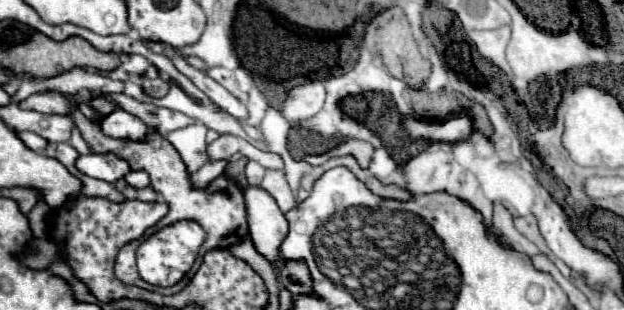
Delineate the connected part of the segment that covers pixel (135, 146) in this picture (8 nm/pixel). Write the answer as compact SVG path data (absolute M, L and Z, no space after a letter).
M53 91L35 93L35 95L27 97L27 99L23 99L23 101L19 103L19 107L21 107L21 109L35 109L35 111L45 114L57 113L57 115L69 115L69 117L75 121L77 129L81 131L83 139L91 145L93 153L115 153L117 157L129 161L131 169L143 169L143 171L147 171L149 177L151 177L153 189L167 201L169 213L167 213L155 227L151 227L139 241L135 239L135 241L127 243L127 245L119 251L117 261L115 261L115 275L117 275L123 283L149 289L149 285L139 277L139 271L137 271L137 261L135 261L137 245L139 245L141 241L145 241L149 235L153 235L155 231L159 231L159 229L163 229L163 227L167 227L167 225L171 225L171 223L175 223L175 221L181 221L181 219L197 221L197 223L205 229L205 233L207 233L207 239L205 239L205 243L201 245L199 255L197 255L197 261L195 261L193 269L189 271L189 275L195 273L195 269L199 267L199 263L201 263L201 259L203 259L203 255L205 255L207 251L211 251L211 249L229 249L229 247L233 247L235 243L239 243L239 241L243 241L243 239L247 237L249 227L247 227L247 213L245 213L243 189L241 189L235 181L231 181L229 177L225 177L225 175L215 177L205 189L195 189L195 187L191 185L191 173L187 171L187 165L183 163L179 151L175 151L175 147L173 147L157 129L149 129L147 139L143 139L143 141L107 137L107 135L101 131L101 125L99 125L97 119L85 119L85 115L83 115L79 109L75 109L75 107L56 107L56 96L54 97Z

